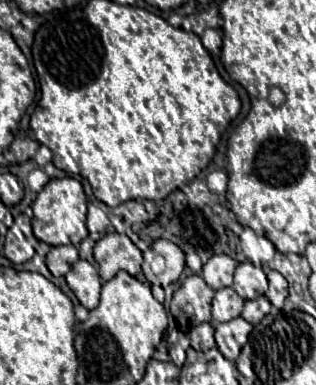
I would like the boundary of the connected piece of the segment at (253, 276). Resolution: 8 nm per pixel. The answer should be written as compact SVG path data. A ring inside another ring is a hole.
M250 261L236 265L232 289L242 299L258 299L268 291L268 279L260 267L254 267Z

